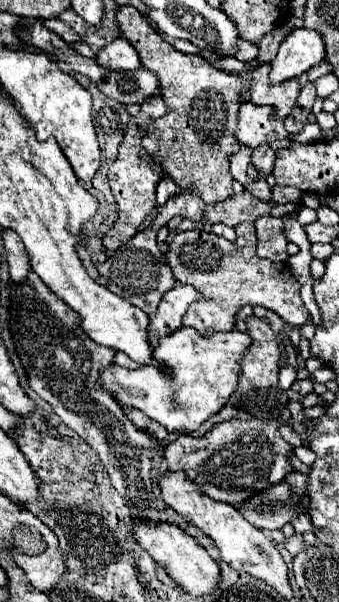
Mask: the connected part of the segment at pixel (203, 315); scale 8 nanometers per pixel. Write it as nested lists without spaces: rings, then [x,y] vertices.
[[[246,221],[238,225],[234,243],[198,229],[178,231],[170,243],[166,259],[178,281],[196,287],[204,295],[204,299],[192,303],[184,315],[184,325],[194,327],[204,337],[218,331],[232,331],[238,311],[246,305],[272,309],[292,327],[302,327],[310,321],[310,313],[300,299],[300,283],[292,275],[288,263],[274,263],[256,255],[254,223]]]

